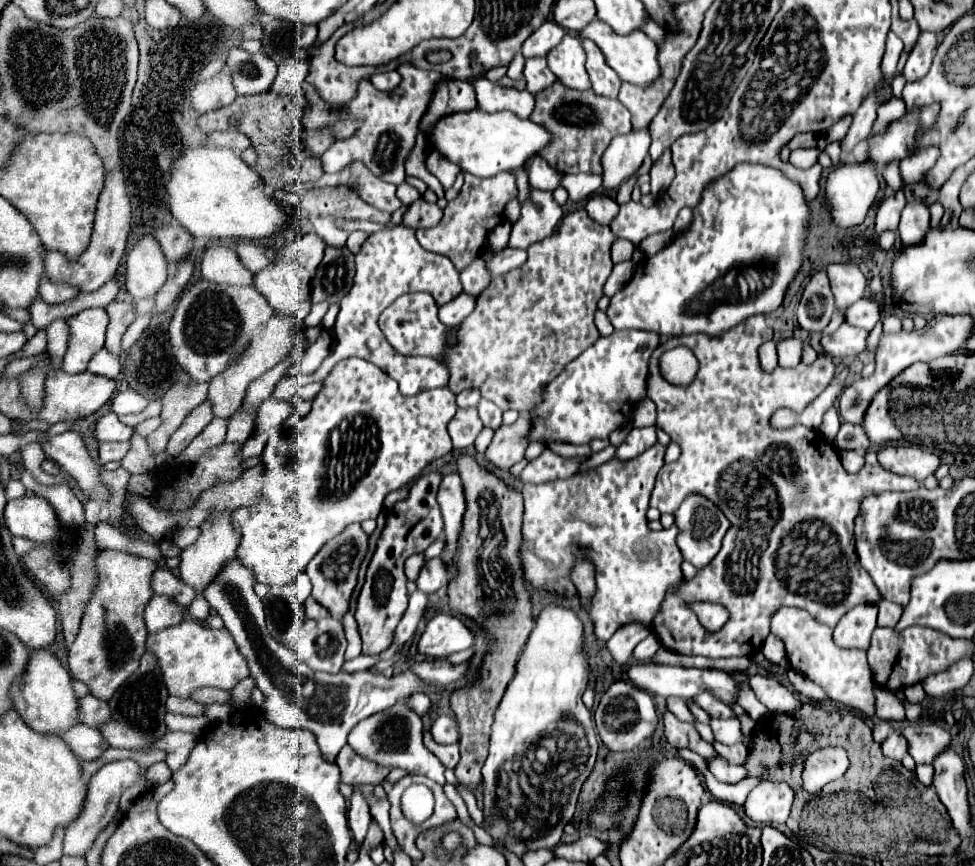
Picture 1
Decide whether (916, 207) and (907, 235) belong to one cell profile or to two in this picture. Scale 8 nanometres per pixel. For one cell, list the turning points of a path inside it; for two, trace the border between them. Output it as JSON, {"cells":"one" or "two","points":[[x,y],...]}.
{"cells":"one","points":[[911,225]]}

